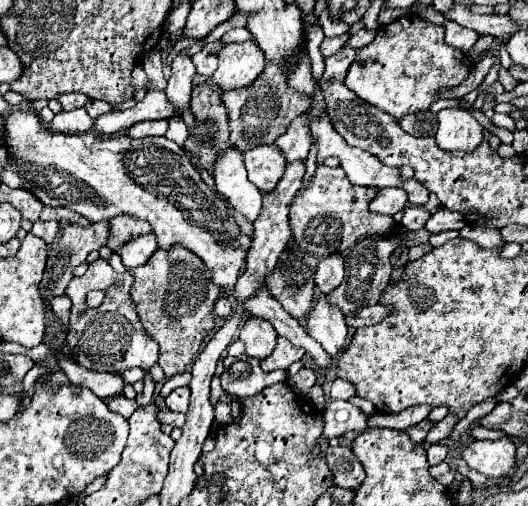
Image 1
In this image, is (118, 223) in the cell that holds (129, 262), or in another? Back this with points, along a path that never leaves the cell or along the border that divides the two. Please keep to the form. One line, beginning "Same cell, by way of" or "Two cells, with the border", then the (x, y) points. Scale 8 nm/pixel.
Two cells, with the border (117, 252), (119, 249), (122, 249), (127, 243), (130, 243), (130, 240), (133, 240), (135, 237), (145, 236), (146, 234), (153, 233)

